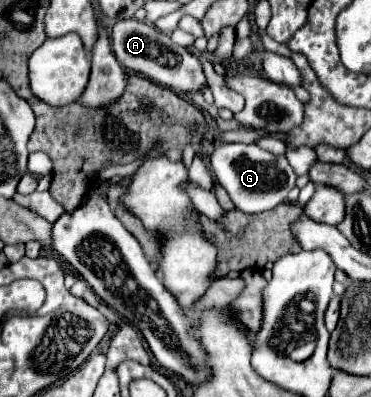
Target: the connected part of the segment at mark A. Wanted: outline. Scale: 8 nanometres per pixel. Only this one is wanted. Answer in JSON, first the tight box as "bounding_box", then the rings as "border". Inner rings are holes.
{"bounding_box":[111,19,207,97],"border":[[[135,19],[117,21],[113,25],[111,39],[113,39],[113,53],[123,67],[149,77],[159,85],[173,89],[177,95],[185,97],[187,91],[201,91],[203,87],[207,87],[201,61],[193,53],[189,53],[185,47],[171,43],[169,35],[157,31],[153,25],[147,25]]]}

